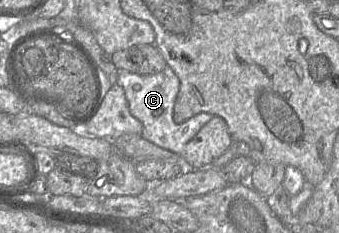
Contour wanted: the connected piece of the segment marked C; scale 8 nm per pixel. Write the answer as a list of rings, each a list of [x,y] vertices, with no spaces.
[[[168,65],[161,72],[152,75],[139,75],[127,70],[119,70],[117,84],[124,89],[131,115],[143,125],[141,136],[175,154],[182,154],[186,143],[213,117],[210,113],[202,112],[181,124],[174,121],[174,105],[180,81]]]

